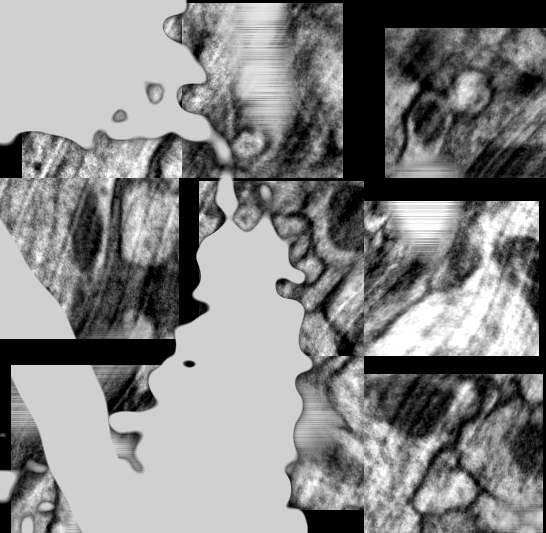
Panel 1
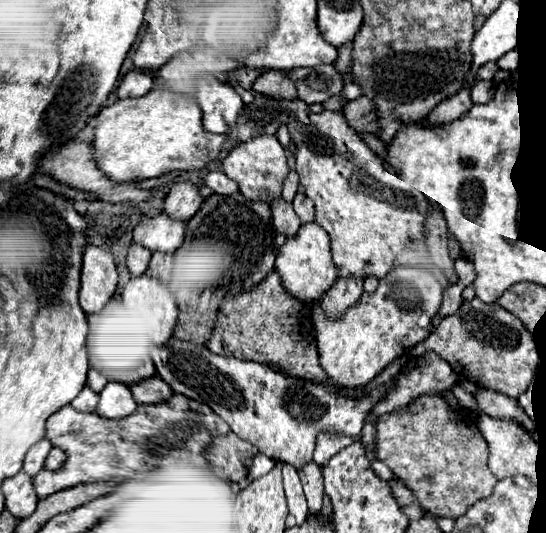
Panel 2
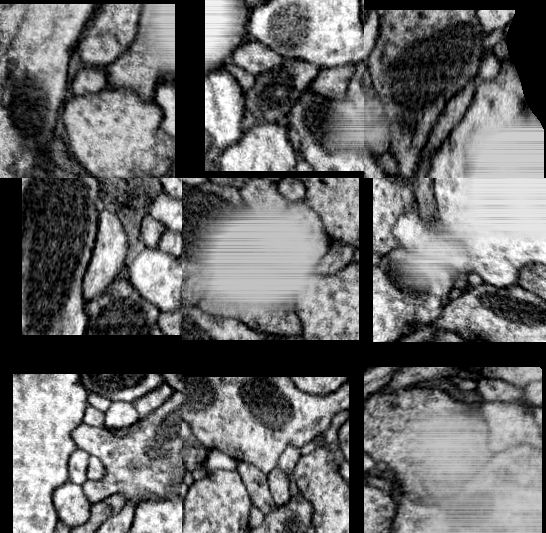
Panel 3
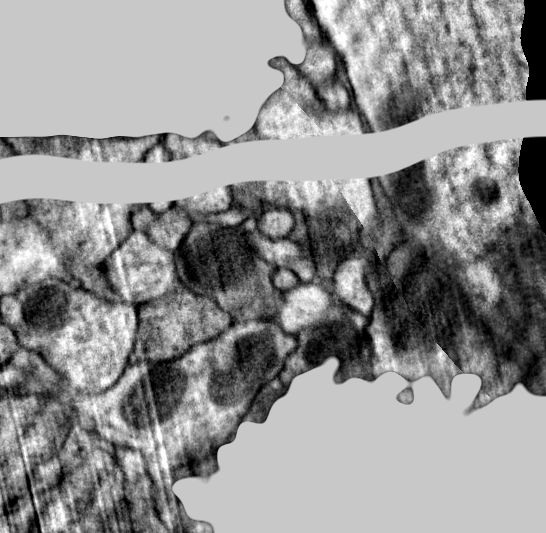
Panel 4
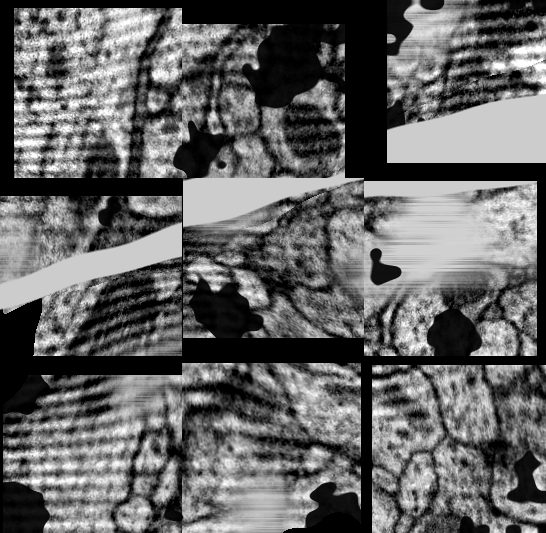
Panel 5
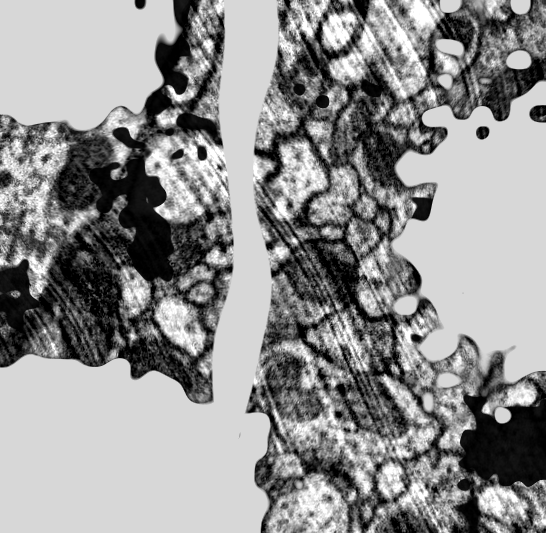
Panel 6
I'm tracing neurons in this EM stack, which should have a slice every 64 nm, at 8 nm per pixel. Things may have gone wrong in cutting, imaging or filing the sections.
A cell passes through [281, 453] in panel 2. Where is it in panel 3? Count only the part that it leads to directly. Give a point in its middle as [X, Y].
[252, 418]

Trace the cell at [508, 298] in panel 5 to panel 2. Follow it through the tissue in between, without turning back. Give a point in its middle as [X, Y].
[484, 343]

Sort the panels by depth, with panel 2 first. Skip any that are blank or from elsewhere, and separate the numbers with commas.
2, 3, 4, 6, 1, 5

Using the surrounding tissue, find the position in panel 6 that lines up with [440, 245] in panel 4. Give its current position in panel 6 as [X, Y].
[57, 224]

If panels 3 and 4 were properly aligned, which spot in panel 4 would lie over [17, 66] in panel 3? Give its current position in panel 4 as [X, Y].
[395, 69]

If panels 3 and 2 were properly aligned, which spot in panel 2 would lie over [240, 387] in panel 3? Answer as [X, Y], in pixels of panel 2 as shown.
[272, 391]

